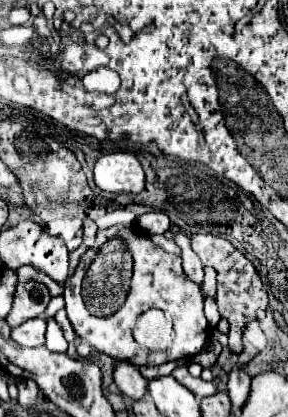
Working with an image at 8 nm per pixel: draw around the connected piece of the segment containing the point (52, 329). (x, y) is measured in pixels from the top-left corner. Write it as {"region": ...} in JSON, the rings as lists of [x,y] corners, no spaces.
{"region":[[[49,319],[47,321],[47,343],[45,345],[47,345],[47,349],[57,351],[57,353],[67,351],[67,341],[63,337],[61,327],[55,323],[55,319]]]}

